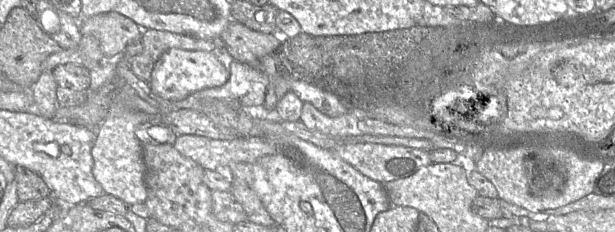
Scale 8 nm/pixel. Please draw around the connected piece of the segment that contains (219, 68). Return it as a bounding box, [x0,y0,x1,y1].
[149,49,228,101]

